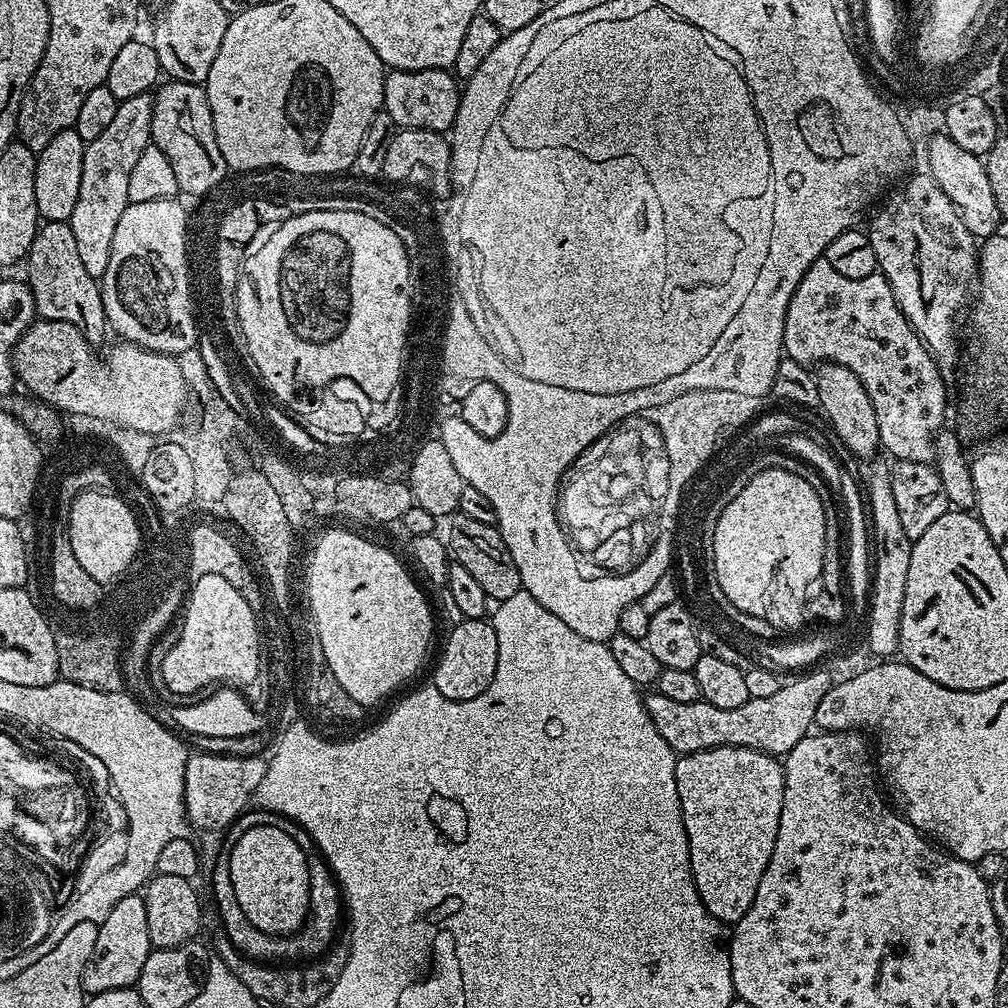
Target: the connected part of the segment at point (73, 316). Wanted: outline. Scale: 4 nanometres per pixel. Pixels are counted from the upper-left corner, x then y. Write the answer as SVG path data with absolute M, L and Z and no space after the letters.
M45 221L36 231L26 261L29 266L26 282L35 300L37 315L43 320L70 322L83 334L88 344L99 346L108 335L99 283L83 268L74 232L67 221Z

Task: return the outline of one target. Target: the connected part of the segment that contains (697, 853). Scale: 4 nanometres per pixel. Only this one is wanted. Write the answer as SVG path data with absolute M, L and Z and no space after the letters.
M711 748L701 752L690 752L681 755L676 762L674 778L678 782L678 798L682 806L682 822L686 826L686 838L690 846L690 870L694 878L694 886L706 906L706 910L714 918L718 918L725 926L735 926L750 910L754 903L754 894L758 894L758 882L762 882L762 874L774 854L774 842L778 838L778 822L782 818L782 794L784 793L784 765L775 756L768 756L758 750L749 748Z

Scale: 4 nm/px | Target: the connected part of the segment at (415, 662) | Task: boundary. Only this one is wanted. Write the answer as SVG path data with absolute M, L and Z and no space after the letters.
M333 528L325 533L308 560L310 620L320 632L322 654L336 684L356 704L369 706L386 699L419 670L432 640L432 612L427 598L390 549L367 540L359 531Z

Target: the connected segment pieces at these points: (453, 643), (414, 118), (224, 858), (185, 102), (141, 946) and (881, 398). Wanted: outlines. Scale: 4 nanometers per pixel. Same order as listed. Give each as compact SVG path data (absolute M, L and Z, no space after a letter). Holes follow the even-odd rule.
M462 619L453 623L444 640L444 649L440 652L440 661L436 664L436 673L431 683L446 698L451 700L469 700L478 698L490 682L494 682L494 670L498 670L498 634L487 619Z
M392 70L384 77L384 107L397 129L413 128L447 133L458 114L461 85L451 71Z
M252 808L241 813L239 819L228 826L222 848L218 852L214 868L212 870L212 896L214 898L214 908L220 918L222 928L230 940L231 944L245 957L260 963L272 964L275 962L296 962L300 959L314 960L323 955L326 950L324 946L324 916L341 915L342 893L336 877L333 875L326 860L318 856L308 859L309 878L309 908L308 916L298 931L289 935L274 935L266 933L254 926L246 914L242 911L236 899L236 893L230 878L230 854L235 843L238 842L246 831L254 829L260 825L276 824L280 830L293 831L293 824L290 820L278 815L276 812L267 812L264 809ZM304 957L304 958L300 958Z
M169 79L155 89L151 143L166 154L183 195L207 197L229 175L228 163L222 158L222 150L218 150L208 94L201 85Z
M137 894L122 898L110 914L100 923L98 942L88 954L88 961L80 975L80 981L88 996L97 996L106 990L122 990L140 983L142 966L152 952L150 926L146 926L146 902L143 895Z
M816 260L790 298L784 323L783 355L805 366L827 362L850 370L860 379L866 394L870 394L878 418L881 449L888 451L893 461L933 463L936 435L945 427L944 415L948 412L948 390L940 373L942 368L922 337L912 329L906 314L902 314L894 290L890 290L890 282L879 270L866 278L842 278L828 260Z

